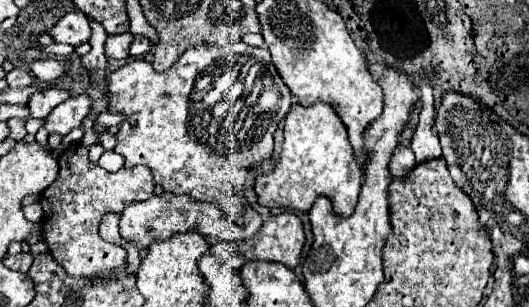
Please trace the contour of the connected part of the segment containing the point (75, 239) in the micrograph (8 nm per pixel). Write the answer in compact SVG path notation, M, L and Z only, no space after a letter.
M73 143L59 155L59 177L41 193L39 205L43 209L43 241L47 243L53 259L69 275L93 279L95 275L111 275L111 271L125 265L127 257L121 245L109 243L99 235L101 219L107 213L121 215L127 205L149 199L155 183L147 167L131 167L109 173L97 163L91 163L87 153L89 147L83 143Z

